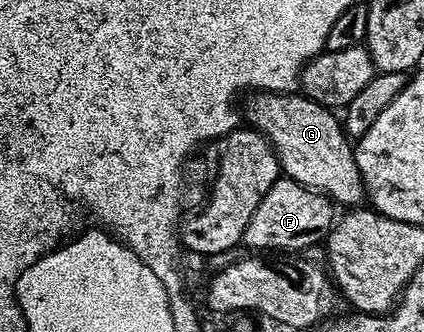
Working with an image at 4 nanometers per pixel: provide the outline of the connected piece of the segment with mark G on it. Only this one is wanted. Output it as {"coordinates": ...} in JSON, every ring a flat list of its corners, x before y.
{"coordinates":[[253,92,244,105,244,113,242,109,243,120,245,117,251,128,268,138,280,160,283,176,324,194,337,206,359,206,366,197,364,180,358,171,353,142,344,132,341,118,331,108,324,108,305,95,296,96]]}

